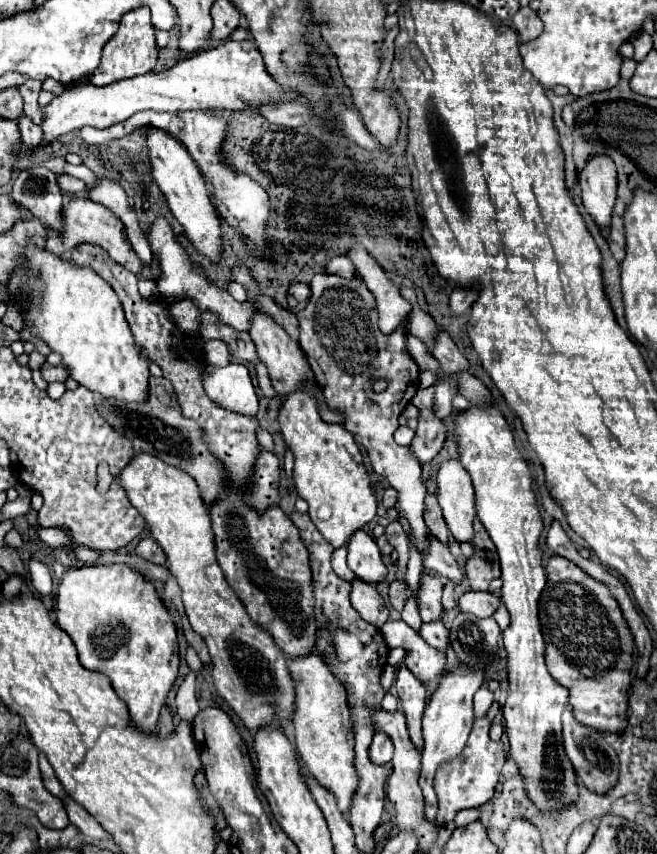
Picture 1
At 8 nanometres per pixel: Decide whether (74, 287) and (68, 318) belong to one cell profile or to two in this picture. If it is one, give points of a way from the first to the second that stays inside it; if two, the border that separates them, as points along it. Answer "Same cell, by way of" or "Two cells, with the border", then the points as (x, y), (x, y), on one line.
Same cell, by way of (71, 308), (64, 315)

